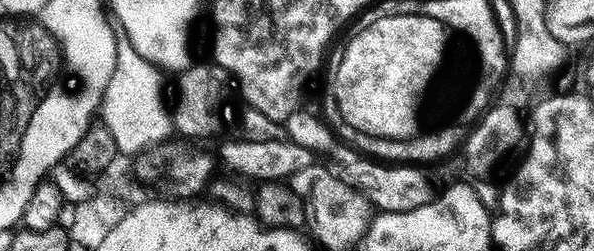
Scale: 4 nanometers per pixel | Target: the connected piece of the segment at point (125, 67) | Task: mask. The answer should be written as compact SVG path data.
M121 29L115 32L115 44L117 61L113 65L113 77L109 77L109 85L105 85L98 114L101 116L101 123L113 135L117 151L134 156L172 136L171 111L168 100L167 103L163 100L164 76L160 68L147 61L137 49L133 49L129 37Z

